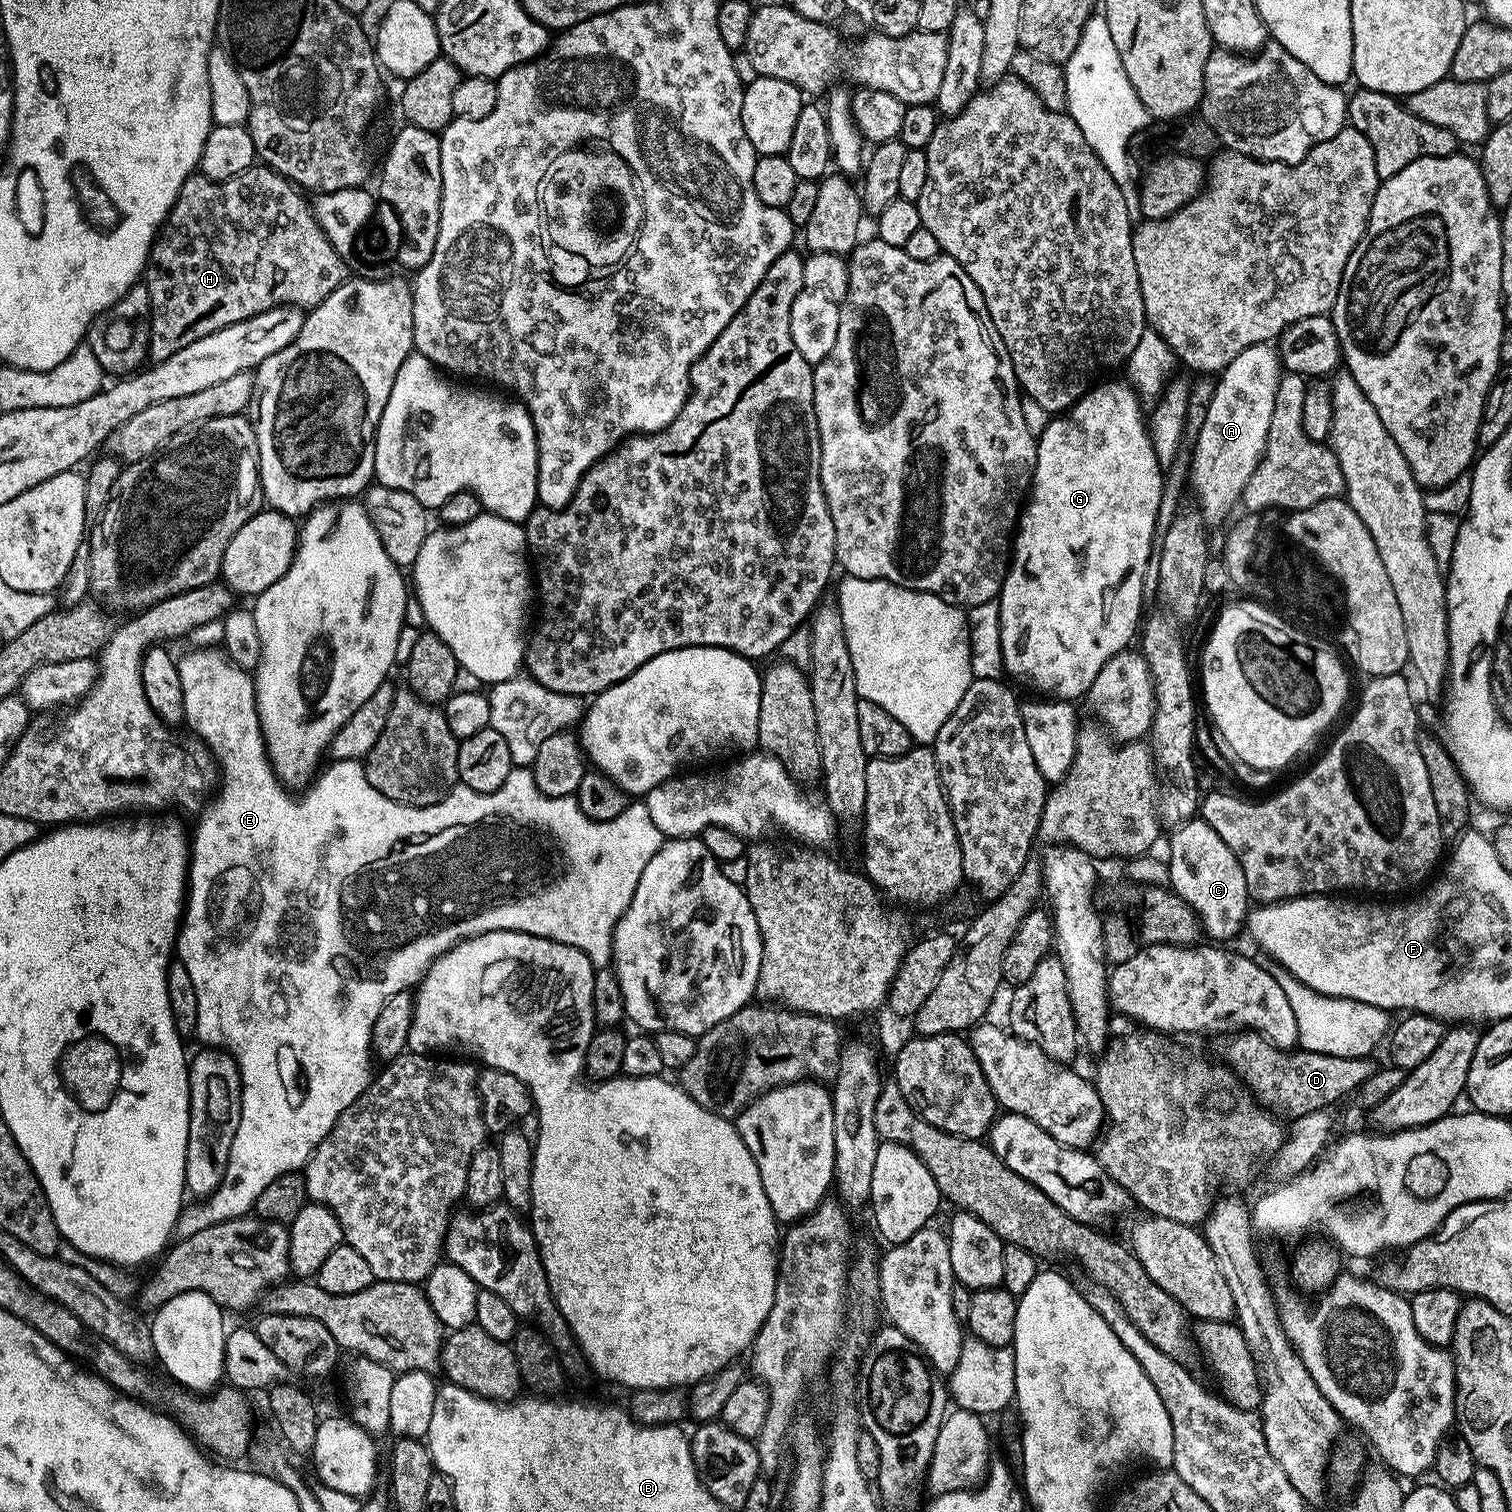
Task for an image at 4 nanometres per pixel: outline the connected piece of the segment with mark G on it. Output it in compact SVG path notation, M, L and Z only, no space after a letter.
M1112 380L1109 384L1097 383L1089 388L1077 404L1072 405L1067 412L1053 415L1049 419L1048 425L1038 433L1036 469L1032 475L1032 487L1014 533L1014 547L1008 565L1008 573L1004 579L1004 585L1000 588L998 603L1000 605L1002 658L1005 673L1009 677L1012 675L1020 684L1029 684L1030 687L1037 688L1040 691L1037 693L1048 698L1069 702L1079 701L1079 696L1081 699L1094 682L1094 678L1098 678L1098 670L1102 670L1102 666L1106 666L1106 662L1110 662L1110 658L1125 651L1131 645L1128 644L1131 640L1133 643L1142 624L1140 607L1146 603L1144 579L1146 578L1146 566L1154 555L1154 545L1158 540L1156 523L1158 522L1158 508L1162 502L1164 472L1148 437L1146 412L1145 409L1144 412L1140 409L1141 397L1137 396L1136 389L1132 387L1131 383L1121 380Z

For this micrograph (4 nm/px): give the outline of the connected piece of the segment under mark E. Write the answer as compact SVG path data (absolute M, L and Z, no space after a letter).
M216 646L191 651L184 657L181 655L178 660L184 720L192 727L189 729L212 751L218 765L218 791L199 813L196 833L193 831L190 836L188 895L174 952L178 962L186 966L186 971L190 973L194 994L198 996L195 1039L201 1040L201 1045L227 1050L236 1057L236 1065L240 1068L242 1110L238 1134L234 1134L234 1146L230 1146L226 1174L218 1190L211 1192L203 1202L189 1203L176 1219L175 1235L182 1240L190 1238L190 1234L198 1234L198 1230L206 1230L206 1226L249 1215L258 1194L262 1194L262 1190L266 1190L266 1186L270 1186L274 1178L303 1169L312 1157L313 1150L323 1142L326 1134L330 1134L341 1114L368 1089L374 1079L372 1031L374 1024L378 1022L378 1014L382 1014L382 1006L386 1006L386 1002L394 994L409 991L413 986L419 985L429 966L461 940L494 930L525 932L582 950L582 954L590 958L595 969L609 967L616 923L622 918L626 906L630 906L630 898L634 898L634 890L638 886L638 878L642 878L642 870L646 870L646 862L650 862L650 858L658 854L666 839L658 826L654 826L654 818L650 818L647 803L629 803L628 808L613 820L591 820L586 818L586 814L582 814L575 796L542 794L542 790L538 790L534 782L531 767L528 766L513 767L512 773L506 778L506 782L502 782L502 786L498 786L498 790L475 792L457 786L446 798L425 808L399 804L386 798L386 794L378 794L378 790L374 790L374 786L370 786L370 782L364 777L364 765L359 760L332 760L329 768L325 767L299 795L293 794L280 783L272 768L272 761L268 759L268 748L264 744L256 705L256 681L249 669L240 668L229 660L227 652Z

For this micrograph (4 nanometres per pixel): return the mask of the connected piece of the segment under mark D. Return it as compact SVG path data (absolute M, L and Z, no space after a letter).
M1251 1030L1234 1032L1221 1040L1224 1041L1216 1048L1220 1055L1217 1057L1244 1081L1258 1103L1276 1114L1286 1112L1290 1118L1336 1106L1343 1096L1351 1097L1378 1067L1372 1056L1338 1058L1334 1054L1318 1054L1311 1050L1279 1048Z

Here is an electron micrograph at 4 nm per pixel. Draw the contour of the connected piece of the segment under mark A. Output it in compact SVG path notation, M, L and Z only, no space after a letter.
M1271 343L1252 344L1227 364L1215 381L1206 422L1194 437L1196 450L1190 454L1190 492L1192 488L1209 529L1223 525L1237 511L1246 482L1264 456L1281 375L1279 351Z

